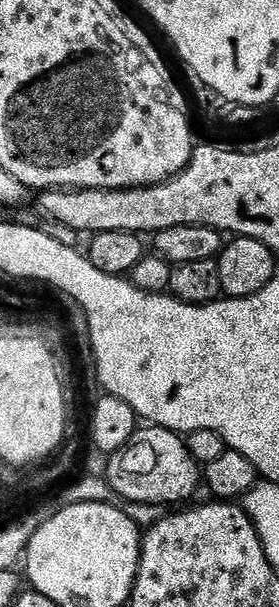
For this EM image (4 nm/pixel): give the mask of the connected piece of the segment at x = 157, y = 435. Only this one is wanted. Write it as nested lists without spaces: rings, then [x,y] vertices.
[[[148,425],[146,428],[136,429],[135,435],[118,452],[110,455],[106,462],[107,482],[124,502],[165,505],[171,508],[174,507],[174,502],[190,503],[195,489],[198,486],[200,489],[201,486],[201,467],[193,460],[186,441],[175,431],[160,426]]]

